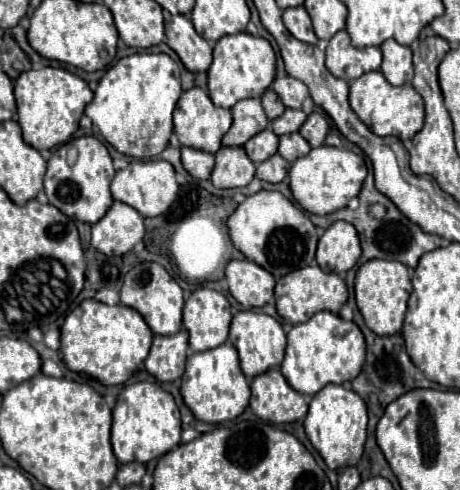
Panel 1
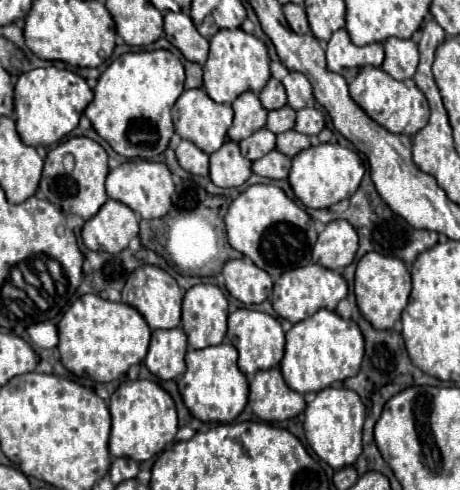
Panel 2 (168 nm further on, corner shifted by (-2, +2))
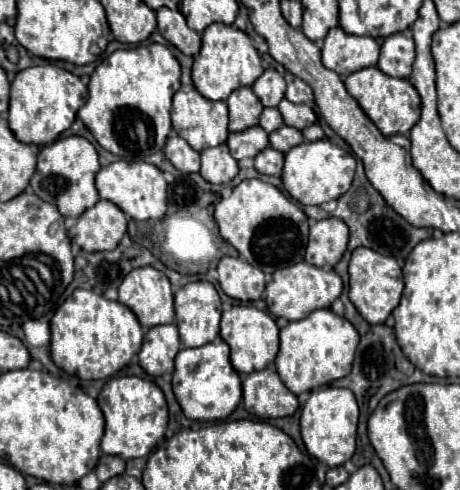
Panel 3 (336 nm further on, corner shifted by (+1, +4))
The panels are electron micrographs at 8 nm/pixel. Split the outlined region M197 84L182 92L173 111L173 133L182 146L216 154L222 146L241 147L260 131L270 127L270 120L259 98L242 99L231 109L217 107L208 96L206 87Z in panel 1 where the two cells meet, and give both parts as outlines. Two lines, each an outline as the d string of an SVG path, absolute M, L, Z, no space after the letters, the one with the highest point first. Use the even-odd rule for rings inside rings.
M197 84L192 89L184 90L176 102L173 111L173 133L176 133L182 146L216 154L223 146L222 138L232 126L232 112L231 109L214 105L208 96L206 87L202 86L200 89L199 86L200 84Z
M259 98L242 99L231 107L232 126L222 138L223 146L241 147L260 131L270 127L270 120Z

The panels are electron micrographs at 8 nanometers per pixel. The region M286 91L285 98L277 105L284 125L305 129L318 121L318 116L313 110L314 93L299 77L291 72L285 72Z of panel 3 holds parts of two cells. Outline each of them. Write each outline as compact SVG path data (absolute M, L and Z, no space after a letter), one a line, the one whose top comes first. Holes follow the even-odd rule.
M285 72L284 78L286 81L285 98L288 101L295 104L314 105L314 93L303 79L291 72Z
M287 98L282 99L277 109L281 113L284 125L289 127L302 130L318 121L319 115L313 111L312 106L291 103Z

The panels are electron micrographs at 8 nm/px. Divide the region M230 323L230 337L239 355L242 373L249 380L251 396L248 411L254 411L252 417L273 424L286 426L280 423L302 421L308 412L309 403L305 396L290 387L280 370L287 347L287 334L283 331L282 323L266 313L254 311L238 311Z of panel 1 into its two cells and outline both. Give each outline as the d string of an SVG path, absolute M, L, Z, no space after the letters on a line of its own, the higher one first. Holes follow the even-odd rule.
M238 311L230 323L230 337L239 355L240 367L247 380L266 373L269 369L280 368L287 347L287 334L283 331L282 323L266 313L254 311Z
M280 368L269 369L266 373L254 377L250 380L249 385L251 396L248 411L254 411L252 417L277 427L286 426L280 423L289 423L292 426L294 422L302 421L305 418L309 403L306 402L302 393L298 393L296 389L290 387Z

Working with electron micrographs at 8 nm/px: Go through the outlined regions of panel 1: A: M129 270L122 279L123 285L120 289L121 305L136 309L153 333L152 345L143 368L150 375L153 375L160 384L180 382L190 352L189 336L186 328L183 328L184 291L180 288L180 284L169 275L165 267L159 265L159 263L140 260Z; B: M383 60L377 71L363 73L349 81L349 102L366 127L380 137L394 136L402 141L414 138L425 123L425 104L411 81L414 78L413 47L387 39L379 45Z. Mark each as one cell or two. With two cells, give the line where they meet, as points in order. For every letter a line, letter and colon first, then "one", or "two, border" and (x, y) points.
A: two, border (182, 328), (174, 334), (153, 334)
B: two, border (379, 69), (392, 84), (410, 84)

